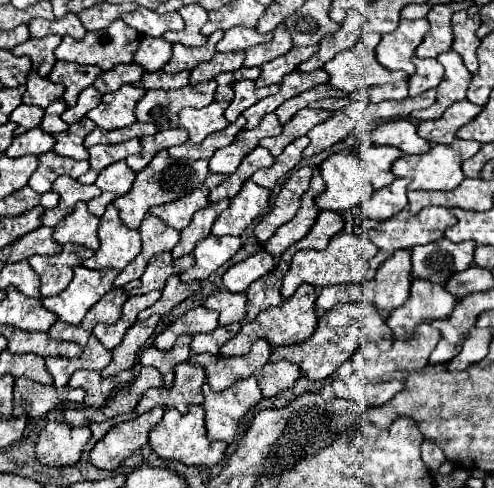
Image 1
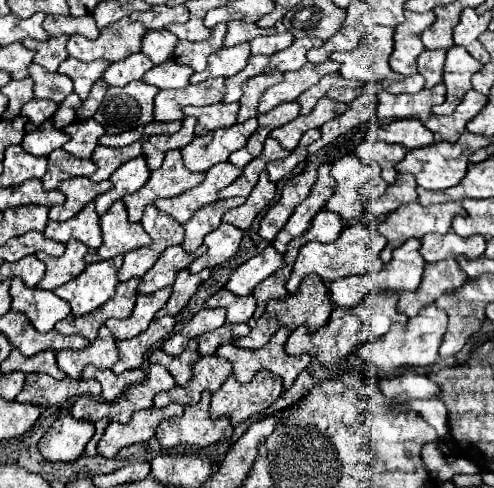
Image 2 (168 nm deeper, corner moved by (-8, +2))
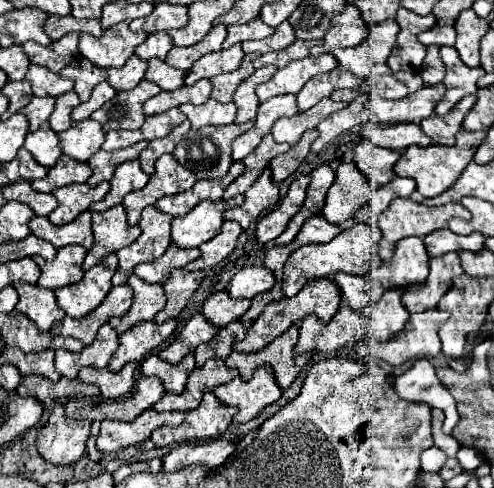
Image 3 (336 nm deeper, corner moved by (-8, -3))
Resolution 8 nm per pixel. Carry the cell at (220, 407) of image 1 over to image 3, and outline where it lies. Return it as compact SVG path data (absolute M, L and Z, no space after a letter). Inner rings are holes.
M262 365L254 371L254 377L250 381L236 377L232 383L224 383L216 387L214 395L224 405L238 407L238 415L234 417L234 423L246 423L254 419L266 405L278 401L282 389L274 379L272 367Z

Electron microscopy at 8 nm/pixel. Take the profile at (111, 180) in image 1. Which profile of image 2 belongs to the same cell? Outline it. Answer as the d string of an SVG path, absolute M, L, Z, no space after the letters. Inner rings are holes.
M136 158L136 160L128 160L124 162L112 176L112 190L104 192L102 196L98 196L94 200L96 204L96 212L102 216L116 200L122 200L126 194L134 194L138 192L138 188L142 188L142 184L150 178L150 170L144 162L144 158Z

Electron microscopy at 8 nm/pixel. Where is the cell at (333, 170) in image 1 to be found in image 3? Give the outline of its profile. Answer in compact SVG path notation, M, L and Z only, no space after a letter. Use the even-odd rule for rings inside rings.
M340 163L336 169L336 179L326 193L322 215L332 225L342 225L352 219L356 209L360 209L372 195L372 183L356 169L354 163Z

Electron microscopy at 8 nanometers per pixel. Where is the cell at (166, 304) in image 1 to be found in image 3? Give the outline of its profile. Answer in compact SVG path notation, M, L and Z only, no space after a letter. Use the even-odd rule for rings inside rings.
M174 269L168 277L168 281L164 283L164 293L166 293L166 307L156 313L154 321L156 323L164 323L168 319L174 319L180 315L180 311L186 307L188 299L194 295L194 291L198 289L200 281L204 279L204 271L192 271L192 273L184 273L182 269Z

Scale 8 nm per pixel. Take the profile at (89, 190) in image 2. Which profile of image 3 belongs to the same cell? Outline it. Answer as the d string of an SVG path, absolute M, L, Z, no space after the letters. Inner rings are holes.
M102 181L96 187L82 185L64 185L52 191L52 195L58 199L58 207L48 215L48 219L54 225L66 225L74 221L80 213L84 213L92 201L100 201L110 191L110 183Z

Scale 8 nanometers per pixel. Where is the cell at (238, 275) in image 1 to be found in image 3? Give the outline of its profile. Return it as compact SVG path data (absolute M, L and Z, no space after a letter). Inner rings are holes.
M254 265L254 267L242 269L238 275L232 277L228 285L228 293L232 299L242 299L242 297L252 299L258 293L272 289L272 285L274 285L272 271L262 265Z

